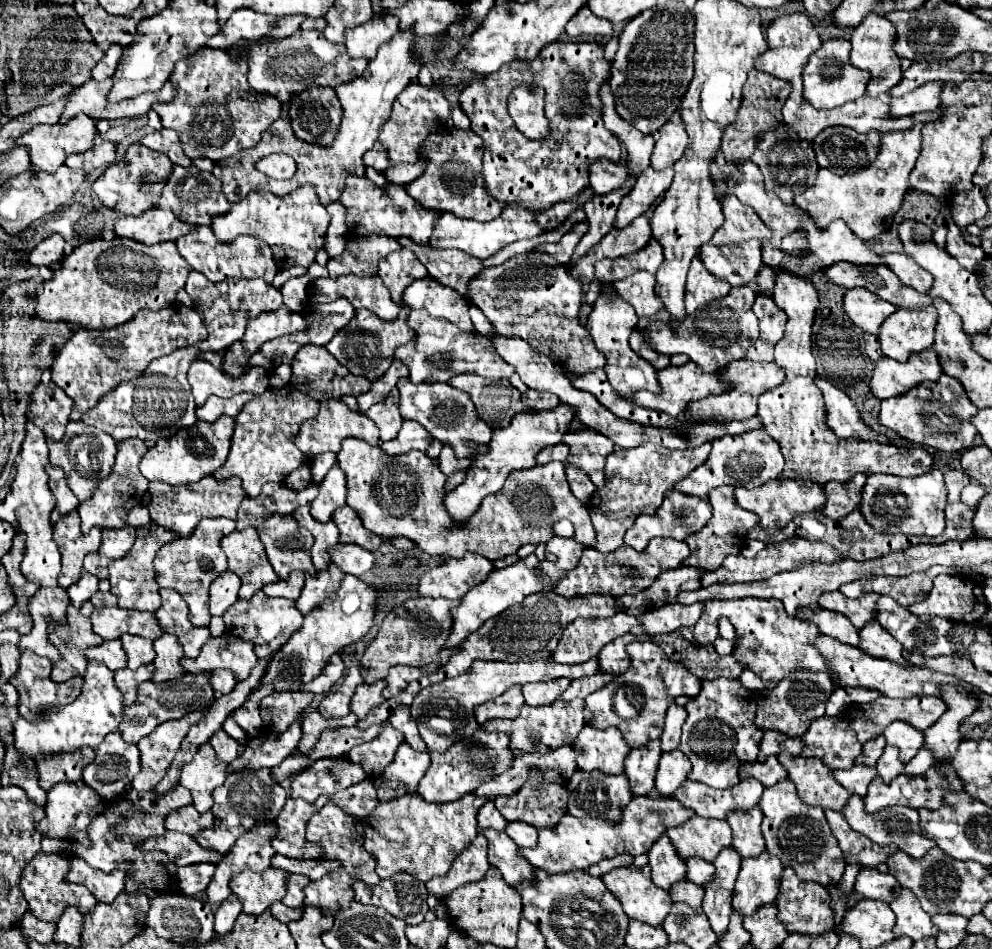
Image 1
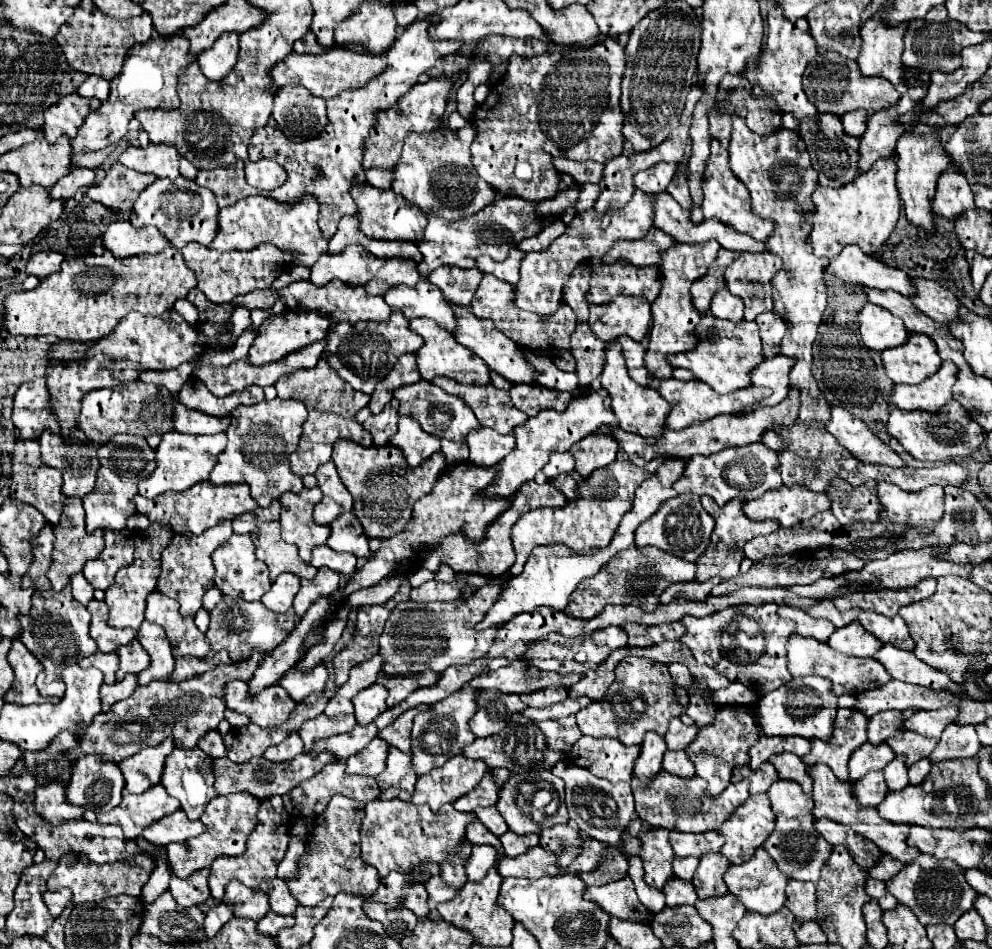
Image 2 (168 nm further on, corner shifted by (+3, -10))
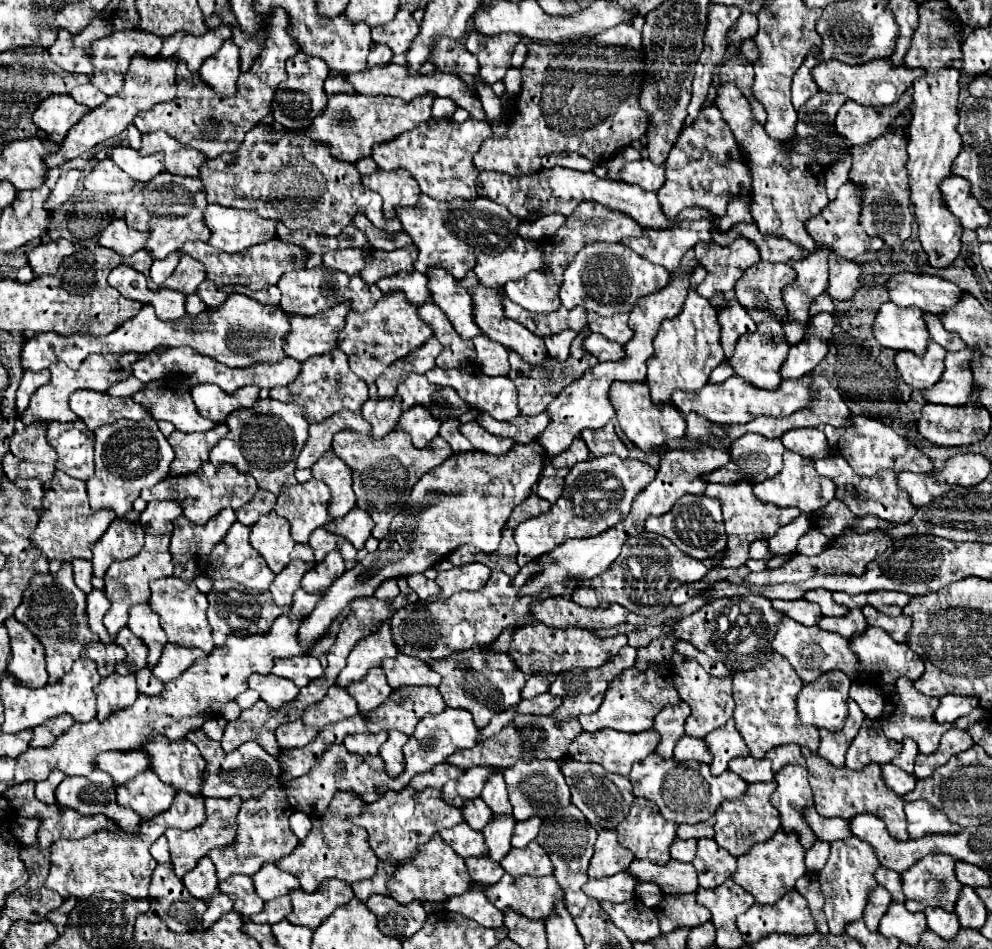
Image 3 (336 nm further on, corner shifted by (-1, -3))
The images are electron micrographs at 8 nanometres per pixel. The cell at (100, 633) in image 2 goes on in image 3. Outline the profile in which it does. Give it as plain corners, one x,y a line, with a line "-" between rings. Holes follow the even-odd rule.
93,590
87,594
87,620
89,620
89,628
91,632
99,634
103,644
111,644
115,642
115,636
111,636
107,632
107,628
103,626
103,616
109,610
109,600
105,596
103,590

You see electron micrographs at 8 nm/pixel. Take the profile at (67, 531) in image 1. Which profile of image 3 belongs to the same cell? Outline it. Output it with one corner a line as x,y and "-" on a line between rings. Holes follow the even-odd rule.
57,472
53,478
53,484
45,486
45,496
43,496
43,512
41,520
33,532
33,544
43,550
43,554
49,558
51,572
57,574
61,570
63,562
71,562
75,558
91,560
91,548
95,542
105,534
107,526
115,520
113,512
101,510
93,512
89,502
87,502
87,492
85,492
85,482
71,478
63,472

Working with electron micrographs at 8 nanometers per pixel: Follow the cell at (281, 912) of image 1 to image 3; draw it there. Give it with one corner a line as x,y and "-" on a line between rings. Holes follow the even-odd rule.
281,896
277,900
265,902
265,910
255,914
255,916
251,916
249,920
253,920
255,924
269,924
269,926
273,926
273,924
281,922
291,910
293,910
291,898
289,896

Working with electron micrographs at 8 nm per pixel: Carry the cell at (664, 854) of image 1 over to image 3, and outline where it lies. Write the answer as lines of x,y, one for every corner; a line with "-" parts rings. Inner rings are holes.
635,798
629,816
625,816
625,820
621,824
617,824
617,838
619,838
621,846
629,848
635,854
635,858
639,858
639,860
651,860
651,862
663,866
671,858
669,856
669,848
671,848
673,840
677,838
675,830
677,830
677,824
675,822
667,822
657,812
657,806
653,802

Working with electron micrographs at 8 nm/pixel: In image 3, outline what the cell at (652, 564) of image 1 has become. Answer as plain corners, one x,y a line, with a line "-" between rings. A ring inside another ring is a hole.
637,534
623,544
619,558
613,562
613,568
605,572
605,576
597,576
597,580
589,580
585,588
573,594
573,600
583,608
605,608
605,604
621,604
623,608
641,614
655,616
665,606
671,604
671,594
675,588
683,584
691,584
701,580
709,568
701,560
693,560
685,556
681,550
673,548
665,536
657,534
-
657,588
657,590
655,590

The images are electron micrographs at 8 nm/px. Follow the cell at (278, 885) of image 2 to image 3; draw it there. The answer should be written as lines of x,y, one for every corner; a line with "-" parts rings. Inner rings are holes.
265,864
265,868
261,868
257,872
257,876
253,876
253,882
255,882
257,894
265,902
267,900
275,900
279,896
287,896
295,888
299,888
297,878
289,876
287,872
281,872
275,864

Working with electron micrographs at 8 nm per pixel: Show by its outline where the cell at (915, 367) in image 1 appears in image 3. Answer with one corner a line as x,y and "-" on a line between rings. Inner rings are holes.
973,350
965,352
949,352
945,358
945,372
933,388
921,390
927,402
937,402
937,404
965,404
969,402
969,388
973,384
973,374
971,374
971,356

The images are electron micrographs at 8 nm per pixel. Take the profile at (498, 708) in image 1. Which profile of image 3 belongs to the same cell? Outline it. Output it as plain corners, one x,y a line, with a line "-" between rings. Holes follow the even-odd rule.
471,648
469,652
451,654
439,662
429,664
435,672
441,674
439,692
447,706
451,708
465,708
473,714
475,726
481,730
489,724
489,720
511,706
515,706
521,700
521,688
525,686
527,676
521,672
515,672
515,676
503,676
505,672
513,672
515,664
507,654
497,656
481,656
481,648

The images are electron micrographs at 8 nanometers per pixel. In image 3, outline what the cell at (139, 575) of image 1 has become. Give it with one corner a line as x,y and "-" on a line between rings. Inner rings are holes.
171,500
149,502
145,512
141,514
141,524
143,524
143,530
145,530
145,548
133,560
123,560
123,562
109,566
109,572
105,576
105,596
111,602
111,608
105,614
103,624
111,634
115,634
115,632
119,632
121,628
127,626
131,606
143,604
143,602
149,600
149,582
151,580
167,578
167,576
173,574
169,540
171,540
173,522
175,522
177,516
181,516
181,506
177,502
171,502

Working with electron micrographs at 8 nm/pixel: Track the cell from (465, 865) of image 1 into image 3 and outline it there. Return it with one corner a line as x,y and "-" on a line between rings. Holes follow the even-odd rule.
495,816
493,824
485,828
485,846
487,846
487,856
495,862
501,862
503,856
511,850
511,832
515,826
513,816

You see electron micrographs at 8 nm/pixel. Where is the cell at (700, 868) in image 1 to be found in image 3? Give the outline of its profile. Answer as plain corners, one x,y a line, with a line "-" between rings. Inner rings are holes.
675,840
671,848
671,858
679,862
691,862
697,854
697,842
695,840

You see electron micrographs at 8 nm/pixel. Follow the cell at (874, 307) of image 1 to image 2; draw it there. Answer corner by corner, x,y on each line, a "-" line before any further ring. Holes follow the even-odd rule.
867,303
863,307
863,311
859,313
859,321
861,321
861,327
859,327
861,339
865,347
873,351
899,347
909,337
909,331
901,323
901,319
897,319
893,313
873,303

